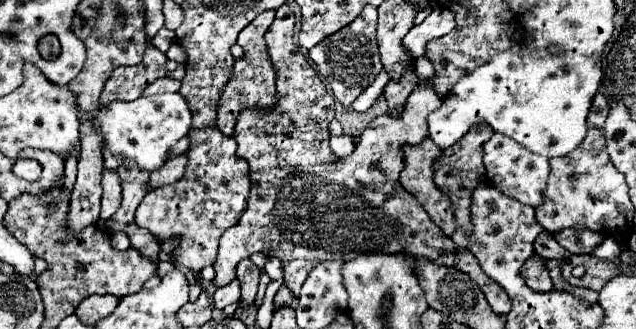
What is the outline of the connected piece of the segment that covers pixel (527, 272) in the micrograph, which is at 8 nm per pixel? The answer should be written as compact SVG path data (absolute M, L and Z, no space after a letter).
M532 255L532 257L522 265L520 275L522 275L522 279L526 281L526 285L528 285L532 291L546 293L546 291L552 289L552 281L550 281L548 269L544 267L544 263L540 261L538 255Z

